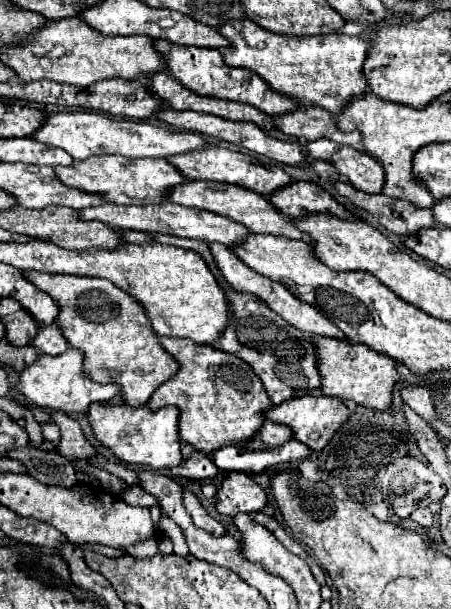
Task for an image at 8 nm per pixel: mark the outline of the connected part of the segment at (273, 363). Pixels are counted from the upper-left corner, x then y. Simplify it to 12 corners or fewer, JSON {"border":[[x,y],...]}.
{"border":[[228,289],[212,347],[246,361],[274,405],[318,393],[316,347]]}

